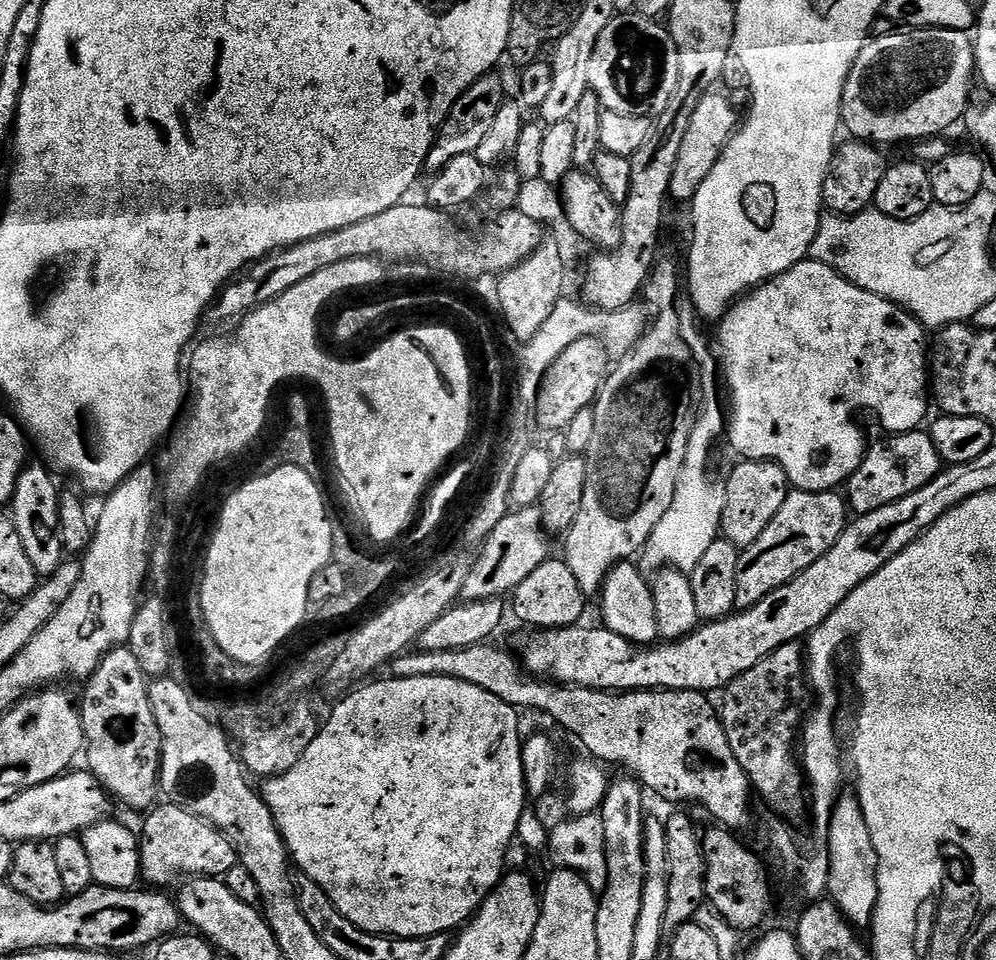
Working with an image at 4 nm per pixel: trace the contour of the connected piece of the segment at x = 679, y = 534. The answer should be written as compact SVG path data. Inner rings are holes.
M708 400L699 405L696 425L692 427L692 437L688 443L686 462L682 466L682 474L678 478L678 486L674 490L674 502L670 502L670 510L662 514L662 522L654 526L654 534L644 543L642 559L645 569L659 570L665 566L677 568L680 572L691 574L694 566L710 550L710 542L720 535L722 510L724 509L724 484L712 480L708 473L708 459L712 456L712 447L716 444L716 432L723 433L726 428L726 416L714 401Z

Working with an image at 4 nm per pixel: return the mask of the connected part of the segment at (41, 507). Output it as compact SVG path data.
M29 463L21 470L10 501L10 515L36 574L47 578L63 563L66 553L60 536L61 489L56 488L55 478L40 464Z

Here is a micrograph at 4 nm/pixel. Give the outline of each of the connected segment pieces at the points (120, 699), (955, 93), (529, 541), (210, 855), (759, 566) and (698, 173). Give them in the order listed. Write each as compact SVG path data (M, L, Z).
M121 646L107 652L100 660L94 674L88 677L84 688L84 701L79 701L80 721L84 727L84 742L87 771L96 777L105 792L116 796L132 810L148 810L157 803L160 782L160 756L163 754L158 722L154 722L154 710L148 701L149 677L138 666L138 658L127 648Z
M910 28L907 30L892 30L889 36L880 36L877 38L869 39L868 43L864 45L862 51L858 54L858 58L854 62L854 66L850 70L850 74L846 78L846 86L842 90L842 106L840 107L840 119L842 121L843 127L848 128L848 136L855 138L857 140L862 140L865 142L875 142L877 145L885 146L884 144L900 144L903 140L912 140L911 142L919 142L922 140L931 140L933 138L940 138L945 135L944 131L947 128L952 128L955 124L959 125L964 118L964 111L968 109L970 103L970 97L968 94L972 90L972 80L974 84L974 77L976 76L976 58L974 56L974 46L972 45L972 36L968 32L959 32L958 30L946 30L945 28Z
M539 507L516 508L509 511L492 533L484 539L479 549L480 557L464 575L464 585L460 591L465 601L494 600L507 597L516 587L549 559L548 536L542 526Z
M167 802L147 813L140 836L140 874L143 883L148 883L145 885L164 886L160 884L168 884L179 876L222 878L237 864L236 849L215 824L200 820L193 812Z
M789 491L786 502L782 502L782 510L774 514L774 522L762 530L754 546L741 551L736 608L743 610L754 607L762 602L762 598L766 598L766 594L800 576L802 570L814 566L814 562L818 562L818 558L822 558L822 554L826 554L830 546L838 542L849 520L845 497L839 491Z
M704 94L692 104L690 122L686 134L682 134L682 150L678 150L678 162L674 166L674 178L670 178L670 196L673 201L691 202L698 194L698 186L706 182L710 170L724 153L724 148L731 140L738 127L736 108L724 96Z

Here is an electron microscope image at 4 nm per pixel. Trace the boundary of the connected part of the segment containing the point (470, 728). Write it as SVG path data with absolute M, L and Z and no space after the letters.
M449 676L391 679L380 680L377 684L365 683L343 697L328 721L325 724L323 721L314 742L297 762L295 769L282 776L265 779L262 795L295 867L300 867L308 875L305 877L327 894L347 920L354 922L354 926L358 926L363 932L370 932L374 936L421 940L426 936L455 933L471 921L484 905L484 901L495 892L496 885L505 875L504 859L508 856L508 847L517 839L520 819L526 813L524 798L529 793L524 781L523 743L520 720L516 717L519 716L517 709L503 704L496 696L470 682L455 680Z

